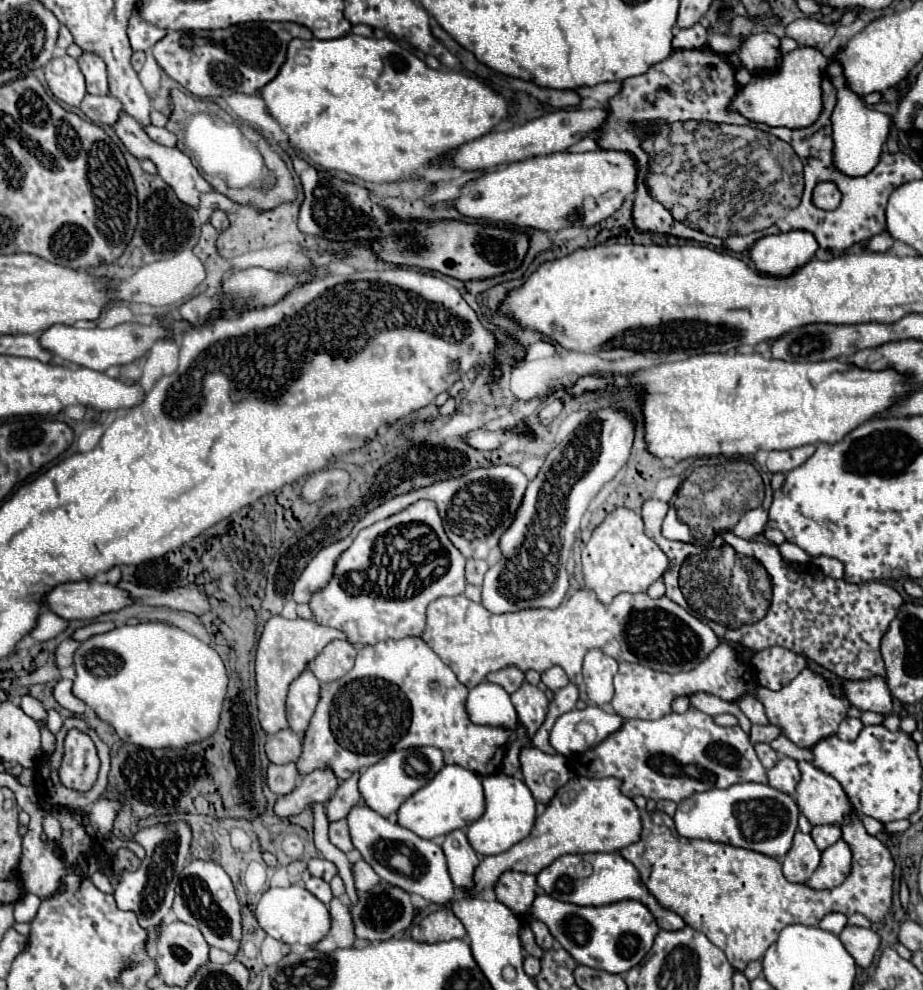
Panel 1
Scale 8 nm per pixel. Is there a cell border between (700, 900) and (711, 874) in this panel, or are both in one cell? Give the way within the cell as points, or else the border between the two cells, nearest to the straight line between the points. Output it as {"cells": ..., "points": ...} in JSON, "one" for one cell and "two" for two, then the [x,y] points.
{"cells":"one","points":[[711,887]]}

